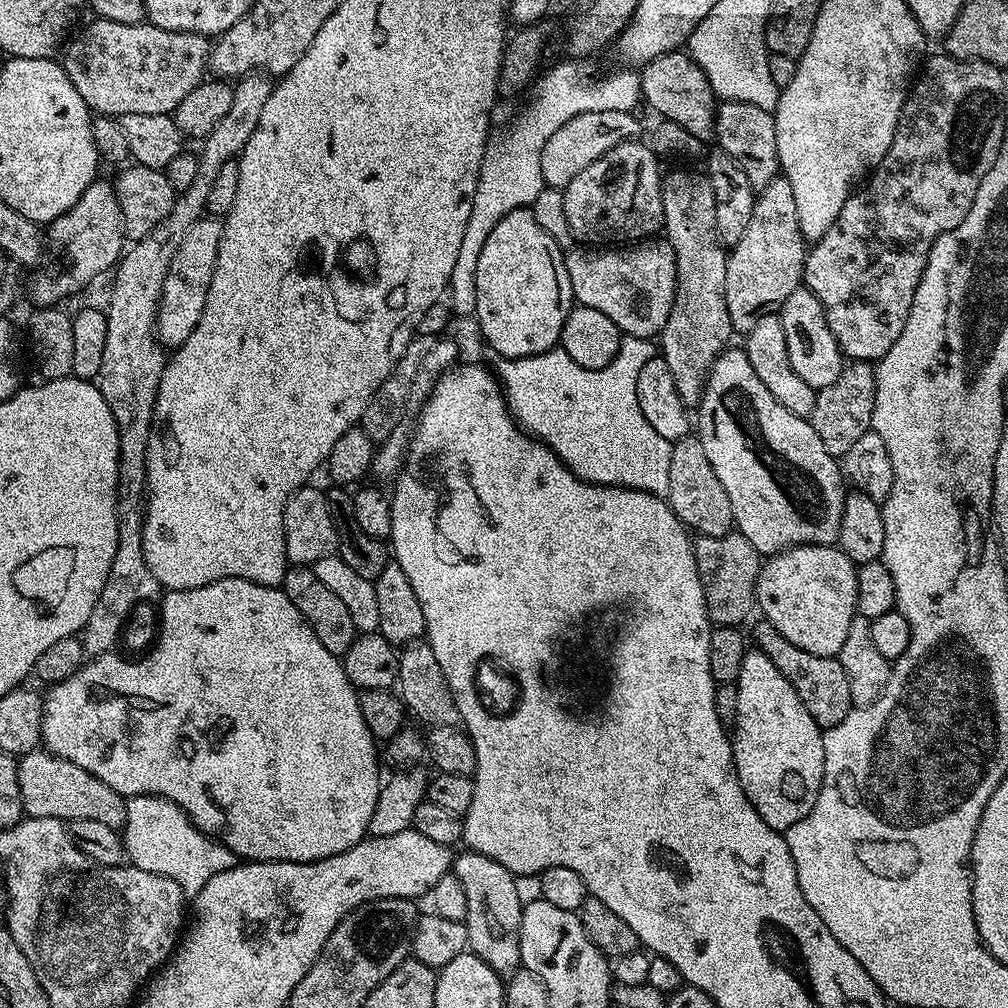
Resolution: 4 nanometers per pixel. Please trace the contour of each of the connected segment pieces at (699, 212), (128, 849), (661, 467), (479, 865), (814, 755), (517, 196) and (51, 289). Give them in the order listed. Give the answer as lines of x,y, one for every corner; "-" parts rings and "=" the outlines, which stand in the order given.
680,168
669,176
667,173
660,185
664,211
662,232
676,259
676,293
666,326
658,337
658,348
666,366
670,366
670,374
674,374
678,398
686,406
699,405
708,371
717,356
729,347
728,339
734,336
730,310
726,310
728,252
716,233
711,179
700,172
=
129,796
124,809
126,818
122,829
124,855
131,867
150,874
162,874
183,890
185,897
194,898
222,870
235,868
237,856
225,844
207,836
177,804
161,796
=
624,336
620,341
620,349
614,359
604,368
583,368
574,362
574,358
570,358
570,354
566,354
566,350
559,346
552,348
549,352
542,354
534,354
526,358
514,358
513,360
501,359
500,365
494,368
494,375
502,385
504,393
504,402
508,406
512,419
520,425
523,431
531,434
535,439
548,445
552,453
557,456
564,465
569,468
578,479
586,484
605,484
606,486
614,486
615,488
633,488
634,490
642,490
649,492
655,496
667,497
670,490
670,454
672,453
673,441
662,438
662,434
658,434
658,430
654,430
654,426
650,426
650,422
646,422
646,414
642,414
642,410
638,406
638,394
636,393
636,379
638,378
638,370
642,370
642,366
646,366
646,362
651,356
657,355
658,348
655,343
647,336
=
471,850
457,855
454,871
458,882
466,889
466,910
468,911
468,948
470,952
486,962
499,974
511,974
521,967
520,963
520,923
522,910
518,894
514,887
516,876
506,870
494,858
478,854
=
758,650
745,651
742,670
735,682
738,690
736,723
730,732
734,766
746,798
754,810
775,832
783,833
794,822
802,822
818,798
824,777
824,732
810,718
810,710
802,706
802,698
794,694
794,686
782,678
782,670
=
564,58
561,64
554,65
548,73
545,71
539,77
541,80
536,88
536,97
517,118
516,125
509,132
502,133
497,140
495,137
484,151
484,161
470,210
470,222
466,222
462,247
458,250
454,270
448,279
447,291
450,296
452,292
450,308
455,315
457,312
460,316
471,317
475,313
478,302
478,258
482,255
482,246
486,246
486,238
490,238
490,230
494,230
494,226
498,226
498,222
502,222
510,210
529,207
546,186
542,178
542,146
546,146
546,138
550,138
558,126
566,126
566,122
578,114
594,110
632,112
635,104
641,103
640,77
631,67
620,66
624,68
594,80
584,64
587,63
=
103,178
93,180
82,198
70,210
47,225
46,236
60,251
60,264
64,269
60,276
40,276
32,284
32,296
40,306
56,306
63,296
84,288
95,276
115,269
126,248
124,221
120,218
120,201
116,198
113,185

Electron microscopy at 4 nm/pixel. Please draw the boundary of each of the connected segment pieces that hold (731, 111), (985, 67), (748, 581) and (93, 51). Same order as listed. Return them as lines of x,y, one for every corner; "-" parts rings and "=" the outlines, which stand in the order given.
725,100
716,109
716,126
714,129
714,140
719,151
730,154
738,166
742,166
742,174
750,178
750,186
759,190
768,185
780,172
780,159
776,149
776,118
773,113
762,110
762,106
750,106
750,102
734,102
=
947,54
939,55
927,57
928,65
926,65
926,60
923,65
924,73
922,73
923,68
919,73
920,81
918,81
918,76
915,83
911,85
908,99
905,100
904,109
898,118
894,142
890,146
886,158
882,158
882,162
876,165
863,187
853,191
852,195
848,197
838,218
834,218
834,226
830,226
830,230
826,230
826,234
822,234
822,238
807,249
804,257
803,287
809,288
818,298
818,302
822,302
830,330
840,344
840,351
852,362
879,362
890,350
890,346
894,346
894,342
898,342
898,334
902,334
902,326
906,326
906,318
910,314
910,306
914,302
914,294
918,290
918,282
926,270
926,262
934,242
942,234
954,230
954,226
958,226
958,222
962,222
962,218
966,218
966,214
970,214
974,194
978,194
978,186
982,186
982,178
986,178
990,166
994,166
1000,153
1000,144
1006,138
1006,132
1004,132
1004,80
1000,77
1001,69
997,65
987,64
984,60
956,60
=
737,531
722,536
701,536
693,541
699,580
706,598
708,619
716,626
740,624
755,609
756,582
762,563
760,554
=
99,18
93,21
81,30
80,36
73,35
62,52
62,63
70,82
74,82
74,90
82,94
82,102
93,113
113,118
126,114
172,114
178,102
205,79
209,37
162,30
147,22
123,24

